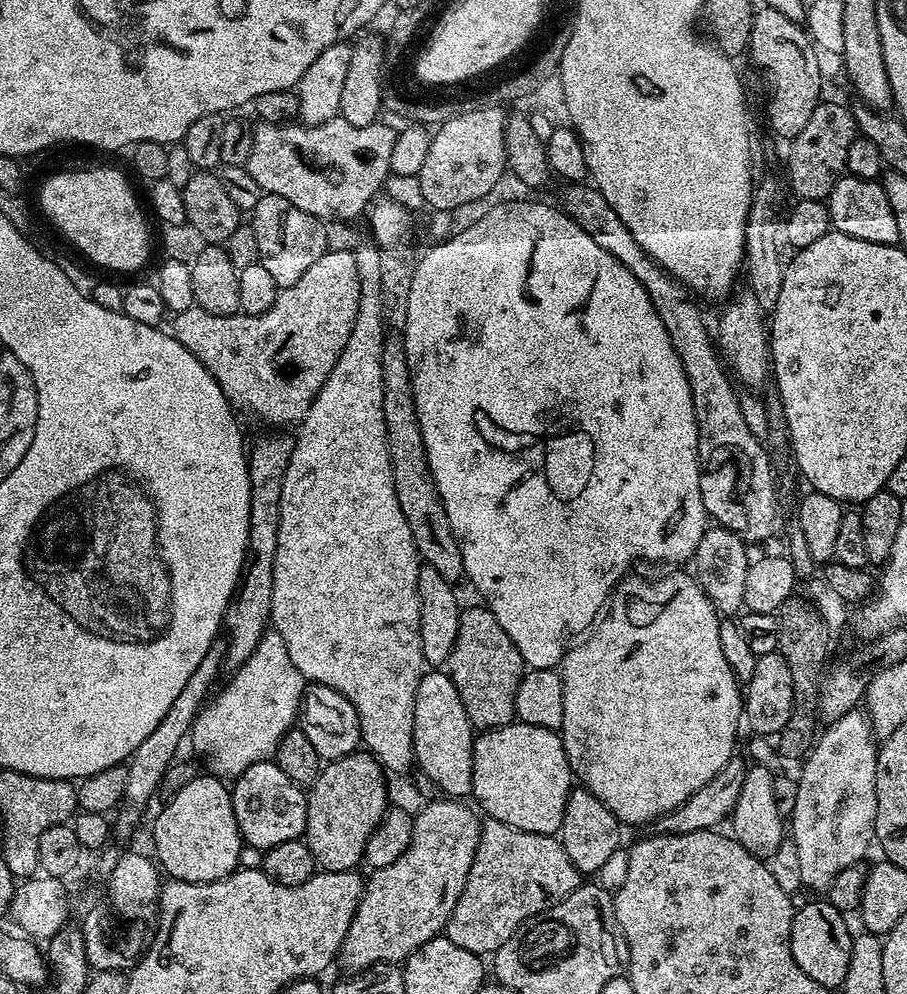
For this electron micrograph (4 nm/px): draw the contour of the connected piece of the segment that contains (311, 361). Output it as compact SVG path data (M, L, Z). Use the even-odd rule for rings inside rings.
M335 248L324 252L322 258L318 258L318 262L294 282L294 286L279 289L274 306L262 314L219 316L193 306L171 317L171 335L182 342L202 366L206 366L233 409L249 412L268 424L292 426L299 425L310 410L318 390L322 390L330 370L334 370L334 362L338 362L358 314L359 280L355 251Z

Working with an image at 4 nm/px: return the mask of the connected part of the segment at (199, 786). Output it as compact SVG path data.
M199 774L182 786L182 790L163 807L152 824L152 844L156 847L154 856L159 867L171 879L201 884L221 880L237 871L241 863L242 841L238 822L234 818L232 793L221 777Z

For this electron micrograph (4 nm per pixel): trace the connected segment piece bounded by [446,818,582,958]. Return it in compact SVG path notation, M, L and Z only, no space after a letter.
M485 819L480 825L478 850L466 886L448 919L448 940L481 958L495 954L524 921L562 902L581 883L581 872L566 858L566 850L556 836L534 834L506 826L506 822Z

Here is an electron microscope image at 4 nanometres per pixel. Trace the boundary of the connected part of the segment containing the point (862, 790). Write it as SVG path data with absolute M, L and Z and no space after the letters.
M857 710L846 714L842 718L838 718L838 722L827 725L819 733L818 739L812 745L811 752L808 753L803 761L800 776L796 780L798 786L798 799L794 801L794 810L790 817L790 843L798 850L798 874L802 874L802 885L805 889L813 888L813 893L823 893L829 886L830 882L834 882L834 878L838 878L838 874L842 874L842 870L846 870L846 866L861 863L865 859L864 855L868 852L868 847L873 847L874 833L876 831L876 754L878 751L878 741L872 735L872 721L864 710Z

